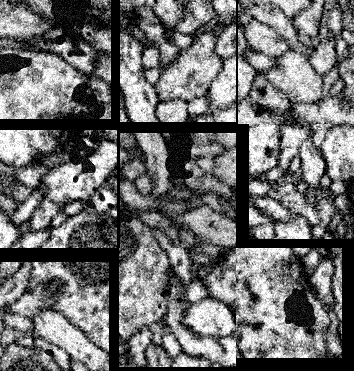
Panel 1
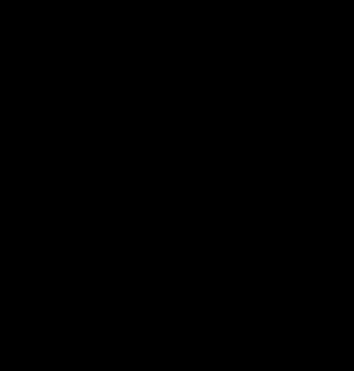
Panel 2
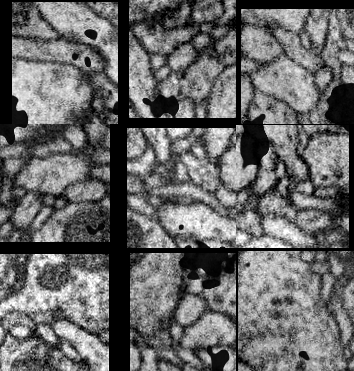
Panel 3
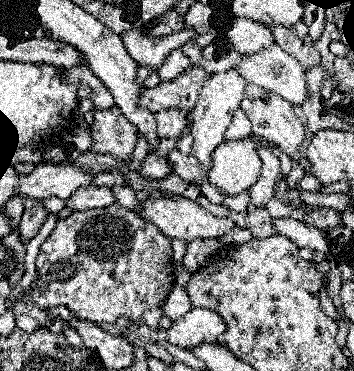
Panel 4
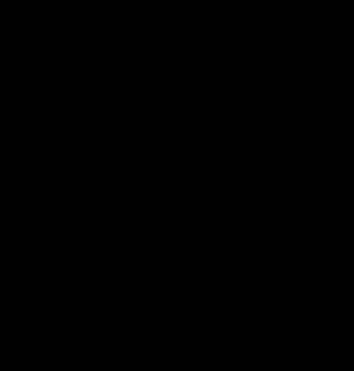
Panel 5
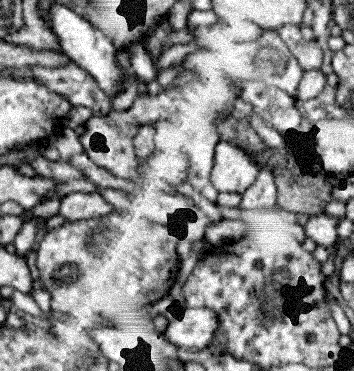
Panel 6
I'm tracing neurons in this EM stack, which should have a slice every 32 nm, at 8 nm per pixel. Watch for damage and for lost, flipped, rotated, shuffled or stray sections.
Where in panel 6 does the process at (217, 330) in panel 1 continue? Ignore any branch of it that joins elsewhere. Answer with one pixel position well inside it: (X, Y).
(194, 327)

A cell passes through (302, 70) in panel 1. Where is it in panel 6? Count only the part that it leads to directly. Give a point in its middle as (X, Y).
(269, 61)

